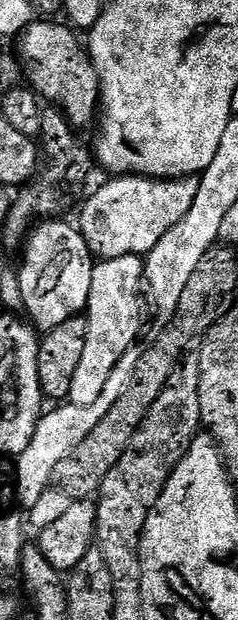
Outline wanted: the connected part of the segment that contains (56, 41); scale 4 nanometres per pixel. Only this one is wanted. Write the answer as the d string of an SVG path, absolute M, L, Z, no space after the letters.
M34 19L20 34L19 56L24 80L33 92L46 102L60 107L74 126L82 127L98 120L101 80L93 60L89 58L88 48L82 38L80 41L76 36L80 37L68 24L60 25L57 19Z

